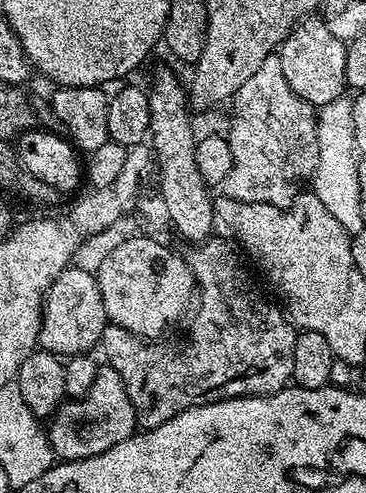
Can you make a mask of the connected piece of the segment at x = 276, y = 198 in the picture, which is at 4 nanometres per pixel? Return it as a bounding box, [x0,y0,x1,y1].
[219,54,319,208]

